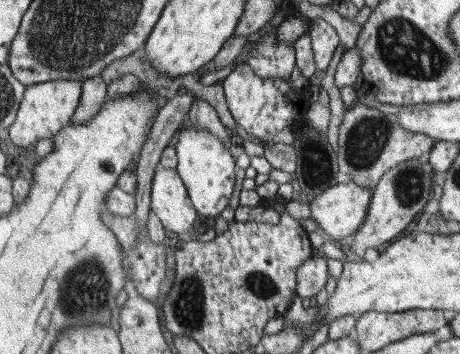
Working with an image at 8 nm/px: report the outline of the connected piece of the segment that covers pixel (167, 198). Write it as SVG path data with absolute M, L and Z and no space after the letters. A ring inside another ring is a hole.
M156 165L152 180L151 210L158 216L165 230L176 232L183 238L193 236L194 224L200 214L196 212L176 169Z

